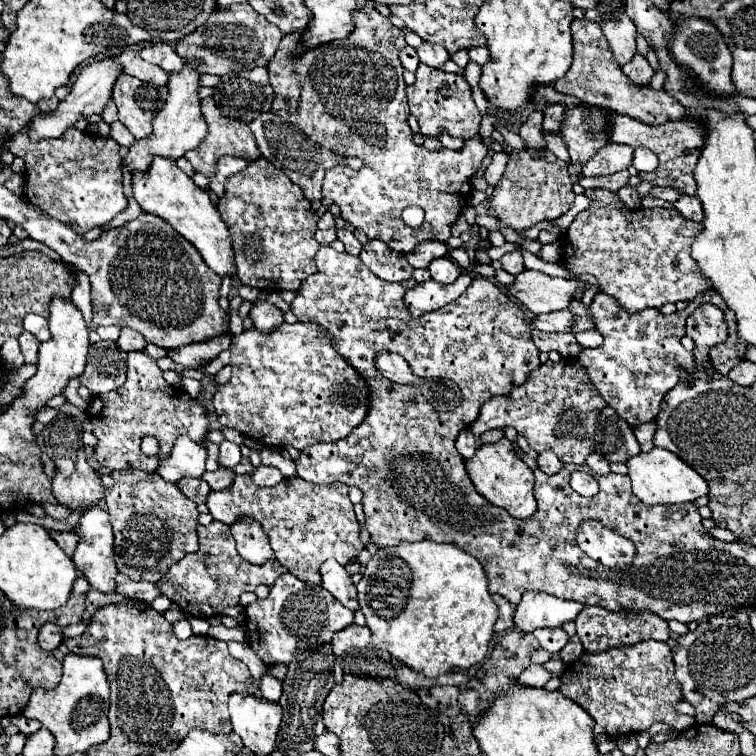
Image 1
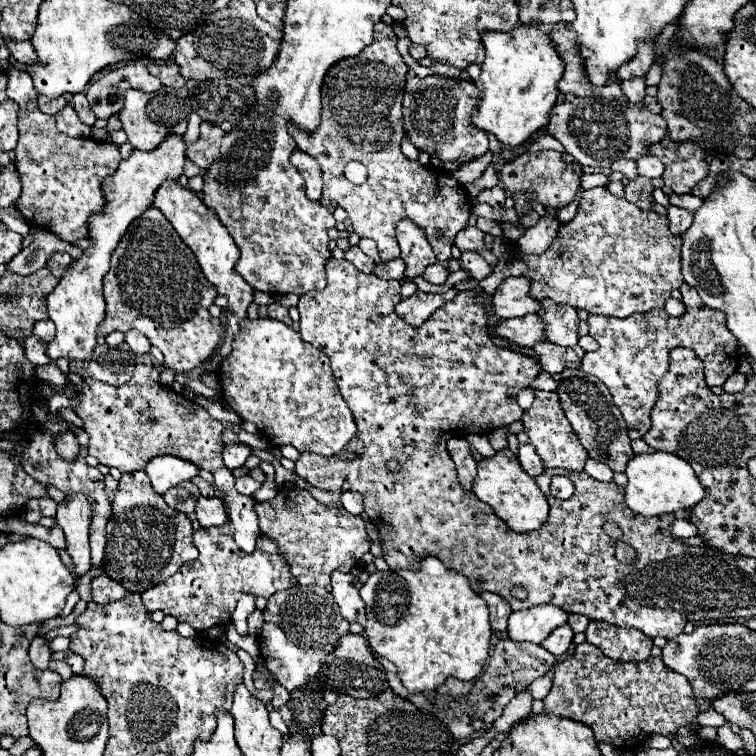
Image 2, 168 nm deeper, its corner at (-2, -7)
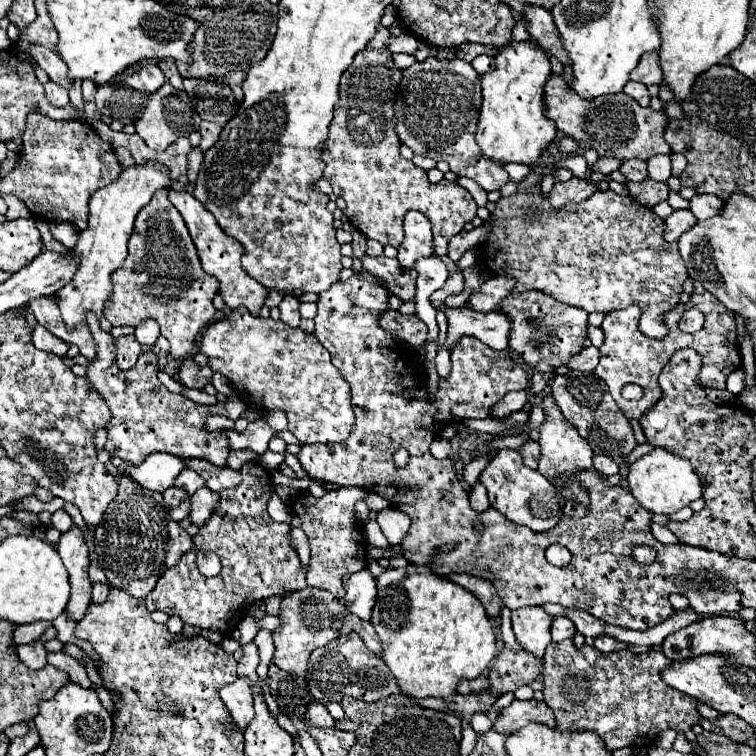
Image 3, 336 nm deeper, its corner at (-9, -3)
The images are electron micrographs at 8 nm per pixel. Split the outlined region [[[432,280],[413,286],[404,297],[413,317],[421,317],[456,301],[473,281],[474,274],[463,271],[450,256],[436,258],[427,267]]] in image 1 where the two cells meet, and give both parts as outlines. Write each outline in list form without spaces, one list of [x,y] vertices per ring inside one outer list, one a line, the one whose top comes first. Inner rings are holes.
[[[450,256],[436,258],[430,262],[427,267],[431,274],[432,280],[437,283],[450,284],[456,281],[463,273],[460,265],[451,259]]]
[[[463,271],[462,275],[450,284],[428,280],[413,286],[404,297],[405,305],[413,317],[421,317],[456,301],[470,286],[474,278],[471,272]]]

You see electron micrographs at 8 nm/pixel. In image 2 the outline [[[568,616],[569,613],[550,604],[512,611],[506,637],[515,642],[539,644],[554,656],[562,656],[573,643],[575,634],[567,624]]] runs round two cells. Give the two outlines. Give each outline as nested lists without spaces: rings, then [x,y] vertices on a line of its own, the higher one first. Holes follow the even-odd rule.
[[[550,604],[512,611],[507,621],[506,637],[515,642],[542,645],[553,630],[567,623],[568,616],[569,613]]]
[[[562,624],[543,640],[541,646],[554,656],[562,656],[573,643],[574,634],[570,624]]]

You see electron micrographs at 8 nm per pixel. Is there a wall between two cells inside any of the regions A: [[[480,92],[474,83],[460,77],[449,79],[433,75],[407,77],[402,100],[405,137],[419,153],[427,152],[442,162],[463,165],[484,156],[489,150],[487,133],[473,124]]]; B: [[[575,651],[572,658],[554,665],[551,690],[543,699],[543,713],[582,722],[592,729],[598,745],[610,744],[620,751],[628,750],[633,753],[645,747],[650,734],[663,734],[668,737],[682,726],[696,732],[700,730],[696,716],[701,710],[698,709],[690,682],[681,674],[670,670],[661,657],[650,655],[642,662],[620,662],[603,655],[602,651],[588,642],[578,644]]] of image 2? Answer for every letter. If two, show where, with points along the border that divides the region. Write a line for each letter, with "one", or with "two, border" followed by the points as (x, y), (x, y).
A: one
B: one

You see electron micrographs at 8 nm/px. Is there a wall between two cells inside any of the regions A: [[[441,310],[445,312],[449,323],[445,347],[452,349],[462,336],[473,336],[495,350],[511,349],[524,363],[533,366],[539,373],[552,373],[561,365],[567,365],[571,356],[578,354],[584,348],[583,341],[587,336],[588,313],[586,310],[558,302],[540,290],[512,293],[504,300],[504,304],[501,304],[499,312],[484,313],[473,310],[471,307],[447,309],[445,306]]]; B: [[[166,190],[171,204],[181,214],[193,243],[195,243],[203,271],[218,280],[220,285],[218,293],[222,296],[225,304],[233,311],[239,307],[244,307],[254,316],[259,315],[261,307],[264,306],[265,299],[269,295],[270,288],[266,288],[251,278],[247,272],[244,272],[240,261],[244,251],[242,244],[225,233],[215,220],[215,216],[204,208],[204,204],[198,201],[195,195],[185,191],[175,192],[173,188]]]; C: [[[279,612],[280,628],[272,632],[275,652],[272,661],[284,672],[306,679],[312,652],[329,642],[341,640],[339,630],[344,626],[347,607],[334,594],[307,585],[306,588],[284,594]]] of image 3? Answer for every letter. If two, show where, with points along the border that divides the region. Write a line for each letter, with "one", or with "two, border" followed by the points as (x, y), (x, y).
A: two, border (500, 311), (504, 311), (511, 318), (511, 334), (508, 342), (510, 348)
B: one
C: one

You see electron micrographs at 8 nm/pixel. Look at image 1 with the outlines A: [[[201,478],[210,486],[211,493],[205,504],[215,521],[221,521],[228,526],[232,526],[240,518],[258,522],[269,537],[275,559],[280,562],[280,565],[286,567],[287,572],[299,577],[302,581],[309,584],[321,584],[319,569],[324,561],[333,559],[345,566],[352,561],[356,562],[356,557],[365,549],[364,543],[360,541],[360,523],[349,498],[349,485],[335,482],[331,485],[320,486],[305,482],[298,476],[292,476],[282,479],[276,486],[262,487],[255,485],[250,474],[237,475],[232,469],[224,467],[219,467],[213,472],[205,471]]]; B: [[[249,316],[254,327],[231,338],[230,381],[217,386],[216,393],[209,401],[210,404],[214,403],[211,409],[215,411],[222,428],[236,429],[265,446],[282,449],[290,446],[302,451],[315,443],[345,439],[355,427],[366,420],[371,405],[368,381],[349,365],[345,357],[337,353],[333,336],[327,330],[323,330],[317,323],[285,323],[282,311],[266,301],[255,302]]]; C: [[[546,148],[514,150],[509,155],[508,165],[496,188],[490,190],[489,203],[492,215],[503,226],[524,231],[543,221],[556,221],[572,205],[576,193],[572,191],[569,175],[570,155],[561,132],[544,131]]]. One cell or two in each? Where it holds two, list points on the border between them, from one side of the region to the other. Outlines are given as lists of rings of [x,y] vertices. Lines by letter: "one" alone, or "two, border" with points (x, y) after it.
A: two, border (237, 475), (226, 488), (211, 491)
B: two, border (284, 323), (282, 322), (277, 327), (266, 332), (253, 328)
C: two, border (546, 148), (558, 156), (569, 163)

